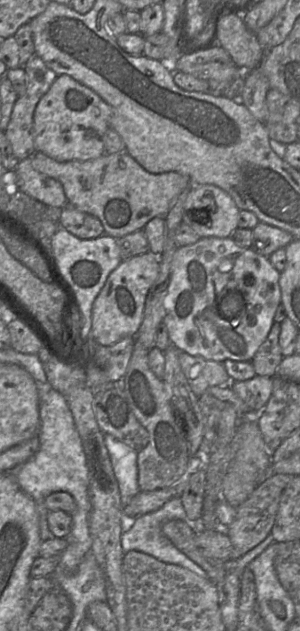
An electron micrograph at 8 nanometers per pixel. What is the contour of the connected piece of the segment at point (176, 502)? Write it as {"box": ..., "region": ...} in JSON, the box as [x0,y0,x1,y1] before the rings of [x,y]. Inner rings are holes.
{"box":[121,497,208,578],"region":[[[175,497],[168,500],[156,511],[137,516],[134,519],[125,519],[123,515],[121,547],[124,553],[135,550],[146,553],[164,563],[179,565],[190,570],[202,578],[208,578],[204,569],[187,557],[183,552],[176,548],[171,541],[163,534],[163,523],[170,520],[187,520],[181,498]]]}

